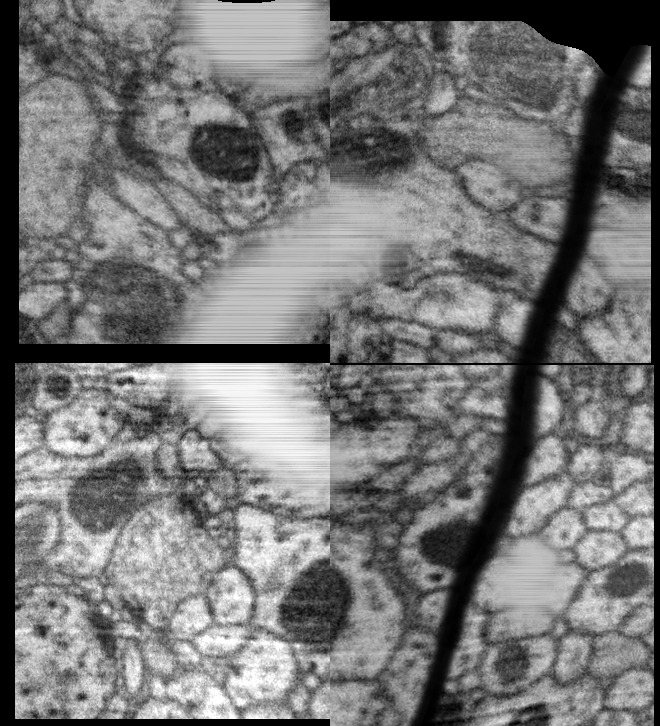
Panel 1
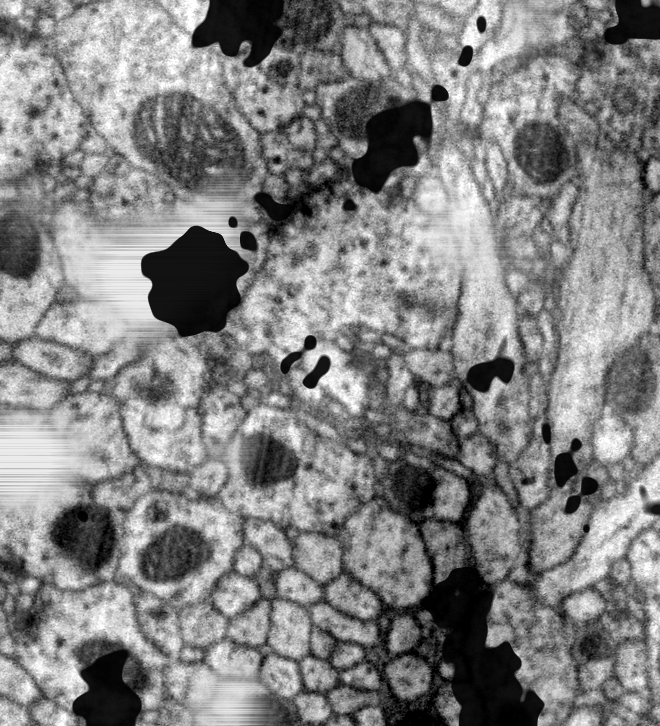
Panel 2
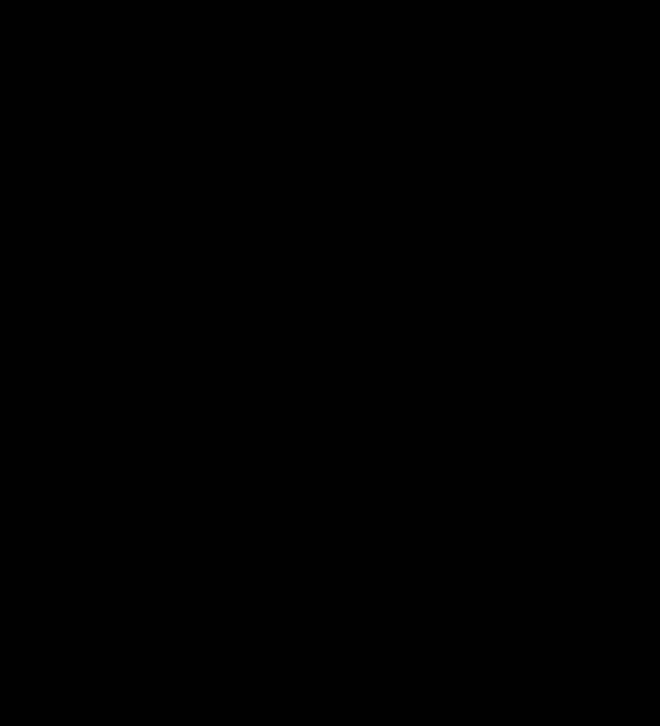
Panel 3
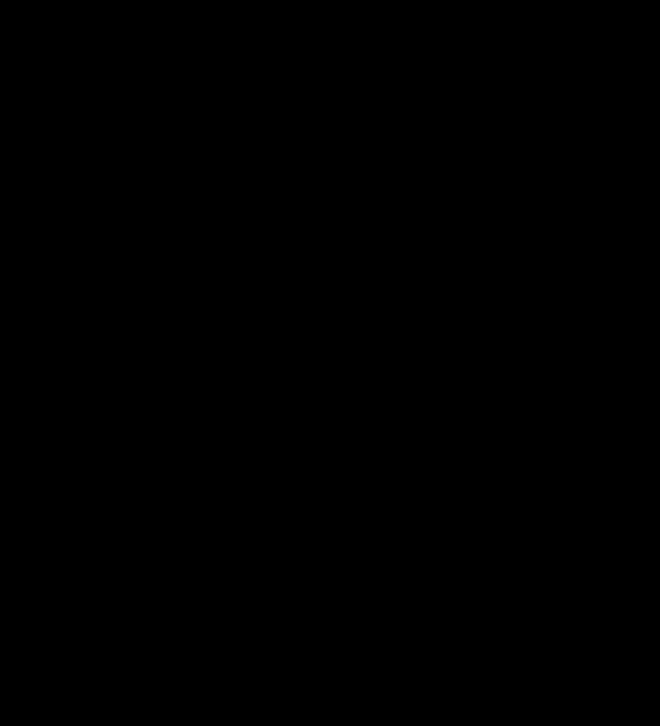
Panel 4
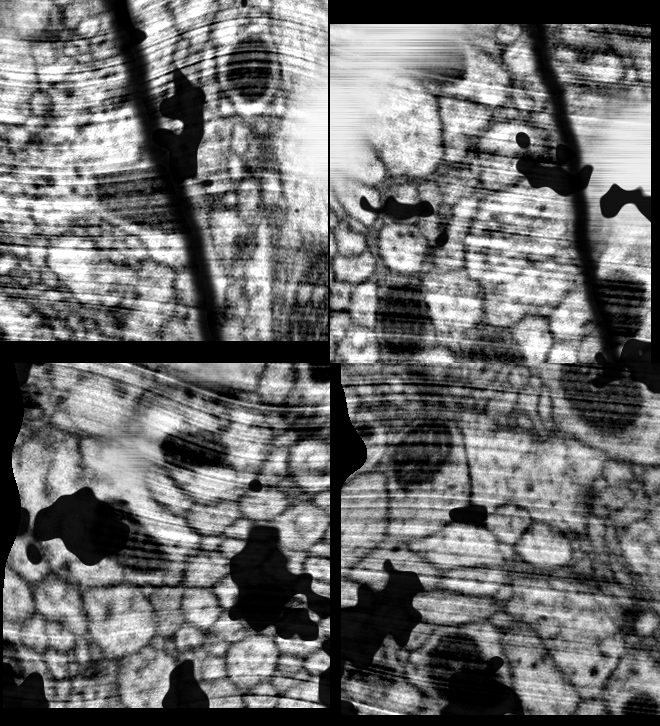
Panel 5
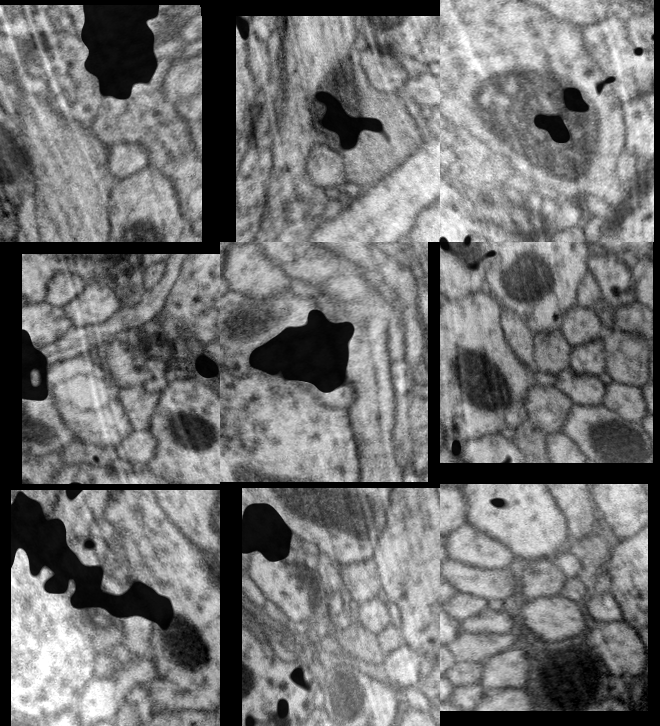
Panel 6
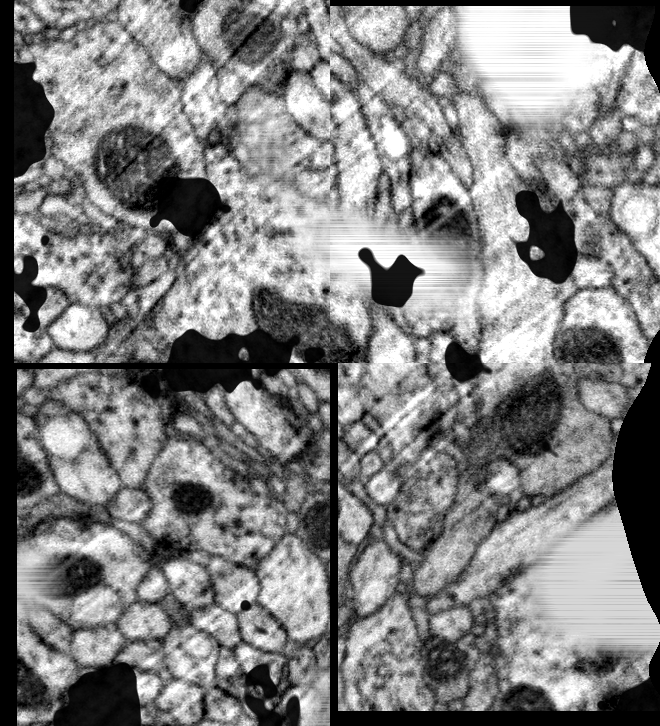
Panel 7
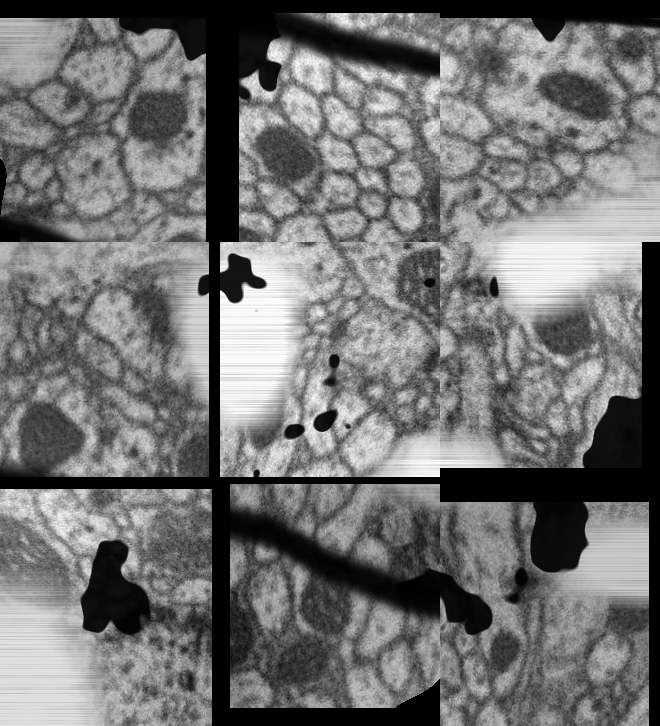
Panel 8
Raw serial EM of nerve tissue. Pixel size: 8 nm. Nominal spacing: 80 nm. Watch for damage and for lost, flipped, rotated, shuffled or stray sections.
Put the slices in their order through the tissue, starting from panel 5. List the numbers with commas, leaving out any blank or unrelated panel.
5, 7, 6, 2, 8, 1

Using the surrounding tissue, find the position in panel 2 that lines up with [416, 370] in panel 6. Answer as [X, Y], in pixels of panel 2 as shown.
[503, 174]

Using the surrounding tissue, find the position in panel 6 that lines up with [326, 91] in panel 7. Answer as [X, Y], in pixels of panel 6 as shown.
[282, 261]

